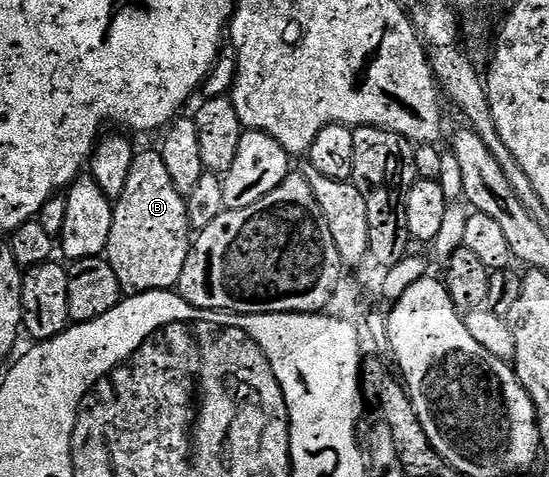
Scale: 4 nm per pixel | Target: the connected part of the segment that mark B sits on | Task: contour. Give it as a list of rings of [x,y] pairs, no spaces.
[[[135,152],[124,195],[112,205],[112,231],[104,254],[123,290],[131,294],[151,293],[177,286],[192,244],[186,203],[187,198],[174,186],[168,167],[164,167],[161,152]]]

